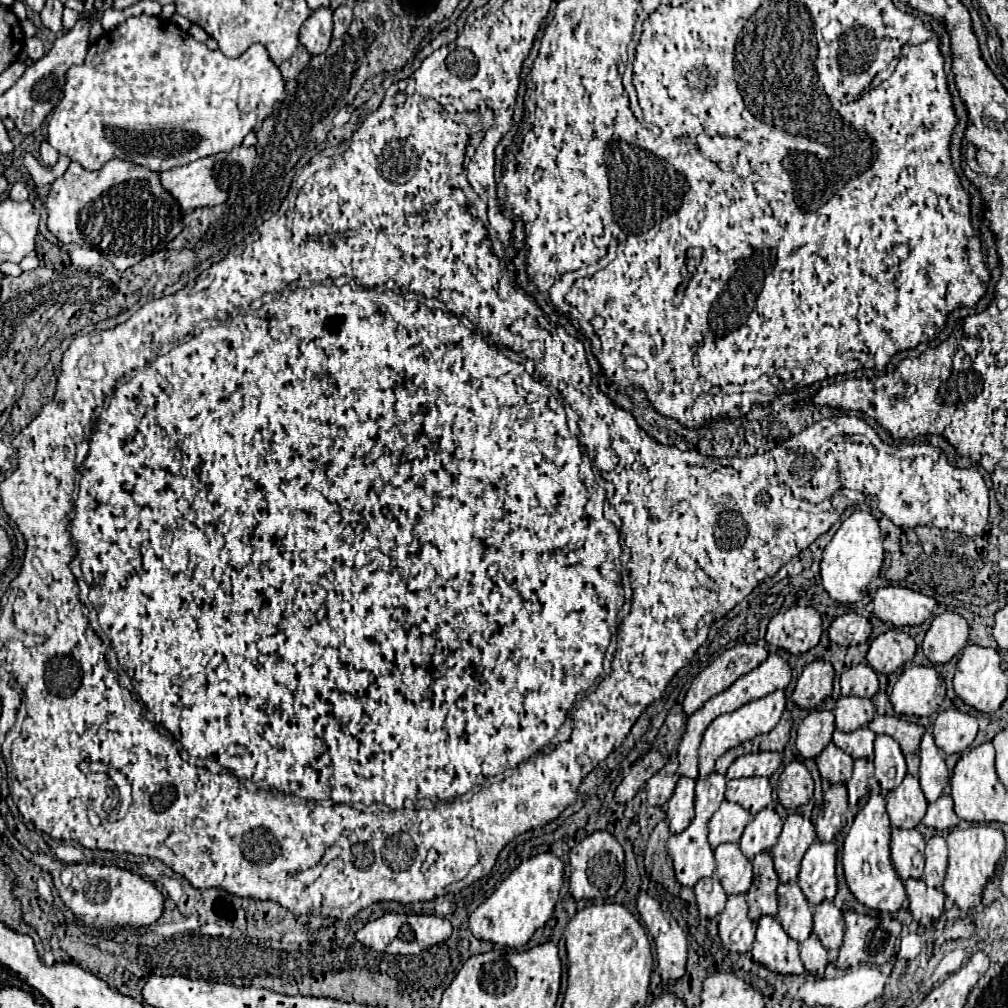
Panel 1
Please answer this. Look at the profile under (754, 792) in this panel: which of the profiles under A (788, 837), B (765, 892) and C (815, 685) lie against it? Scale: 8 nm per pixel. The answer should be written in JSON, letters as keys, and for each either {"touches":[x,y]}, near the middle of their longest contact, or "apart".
{"A":"apart","B":"apart","C":"apart"}

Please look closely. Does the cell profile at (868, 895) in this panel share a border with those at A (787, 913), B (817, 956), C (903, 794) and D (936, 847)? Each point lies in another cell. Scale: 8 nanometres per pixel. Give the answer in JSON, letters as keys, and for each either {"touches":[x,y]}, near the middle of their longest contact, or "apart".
{"A":"apart","B":"apart","C":{"touches":[887,811]},"D":"apart"}

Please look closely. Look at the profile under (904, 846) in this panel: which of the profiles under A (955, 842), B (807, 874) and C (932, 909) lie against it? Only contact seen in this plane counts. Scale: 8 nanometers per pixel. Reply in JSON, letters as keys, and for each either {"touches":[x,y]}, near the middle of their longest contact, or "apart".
{"A":"apart","B":"apart","C":{"touches":[912,877]}}

